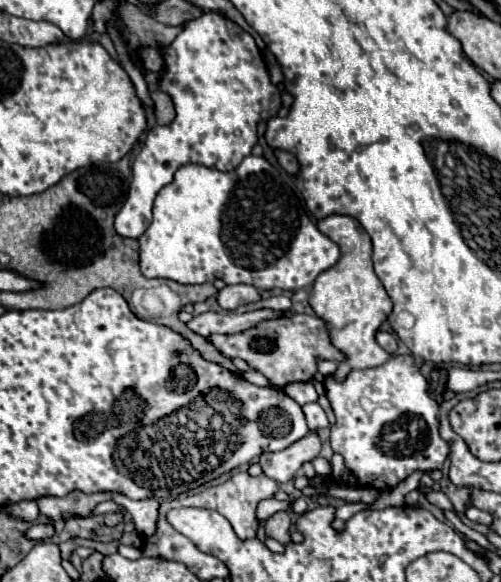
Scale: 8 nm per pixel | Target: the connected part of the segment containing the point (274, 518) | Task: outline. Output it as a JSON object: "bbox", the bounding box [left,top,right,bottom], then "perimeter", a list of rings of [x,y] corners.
{"bbox":[265,511,291,545],"perimeter":[[[279,511],[279,513],[271,515],[271,517],[265,521],[265,531],[267,531],[267,537],[277,539],[277,541],[279,541],[279,543],[283,543],[283,545],[287,545],[287,543],[291,541],[289,527],[291,527],[291,521],[289,521],[287,511]]]}

